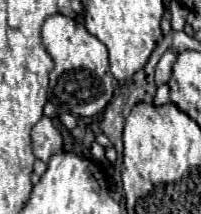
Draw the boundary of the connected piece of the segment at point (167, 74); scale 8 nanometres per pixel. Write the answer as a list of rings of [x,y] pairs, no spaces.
[[[169,49],[169,51],[161,57],[161,61],[157,63],[157,69],[155,69],[155,83],[157,83],[157,85],[163,85],[163,83],[167,83],[167,81],[171,79],[175,59],[177,59],[177,53],[175,53],[173,49]]]

